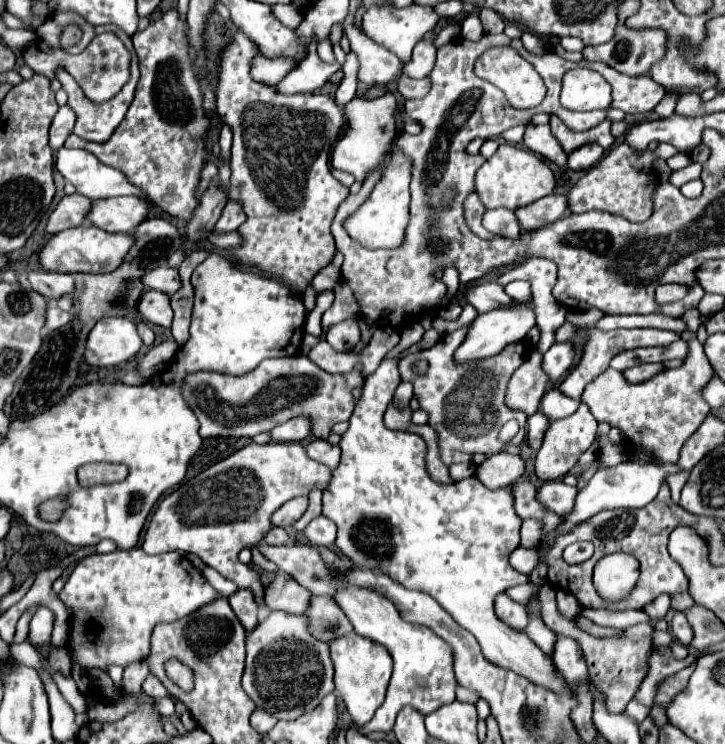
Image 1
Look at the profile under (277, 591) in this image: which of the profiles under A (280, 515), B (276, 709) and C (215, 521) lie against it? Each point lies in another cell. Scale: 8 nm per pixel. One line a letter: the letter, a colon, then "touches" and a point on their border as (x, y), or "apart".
A: apart
B: touches (289, 613)
C: touches (264, 596)

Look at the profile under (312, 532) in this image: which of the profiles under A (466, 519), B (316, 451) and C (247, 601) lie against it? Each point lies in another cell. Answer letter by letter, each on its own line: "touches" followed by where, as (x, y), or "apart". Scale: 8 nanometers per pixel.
A: touches (333, 523)
B: apart
C: apart

